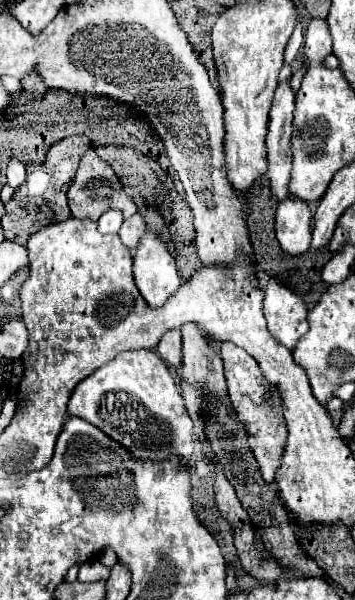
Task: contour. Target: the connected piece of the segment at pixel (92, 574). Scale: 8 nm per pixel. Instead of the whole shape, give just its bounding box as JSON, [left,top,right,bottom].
[79,560,111,582]

